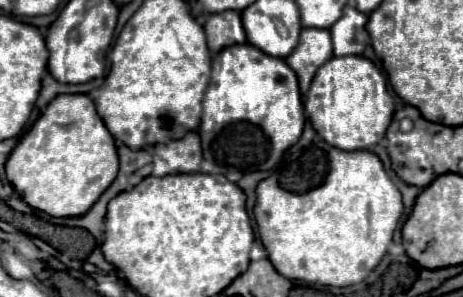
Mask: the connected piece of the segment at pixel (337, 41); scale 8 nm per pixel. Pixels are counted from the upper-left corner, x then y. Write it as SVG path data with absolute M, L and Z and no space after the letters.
M354 4L344 6L340 20L330 28L332 44L334 44L334 56L350 56L350 54L362 54L364 48L370 42L370 36L366 32L368 16L360 14Z

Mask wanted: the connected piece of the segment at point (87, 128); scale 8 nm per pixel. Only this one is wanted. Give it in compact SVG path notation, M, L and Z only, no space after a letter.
M86 94L56 96L6 162L8 182L32 208L50 216L82 216L118 174L116 144Z

